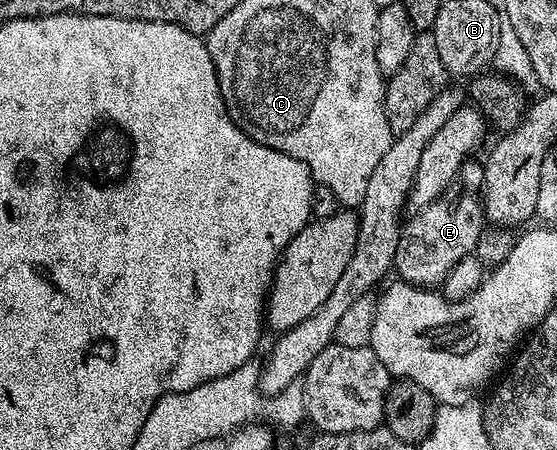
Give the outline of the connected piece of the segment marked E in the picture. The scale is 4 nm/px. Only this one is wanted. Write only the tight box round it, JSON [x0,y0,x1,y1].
[394,161,485,289]

